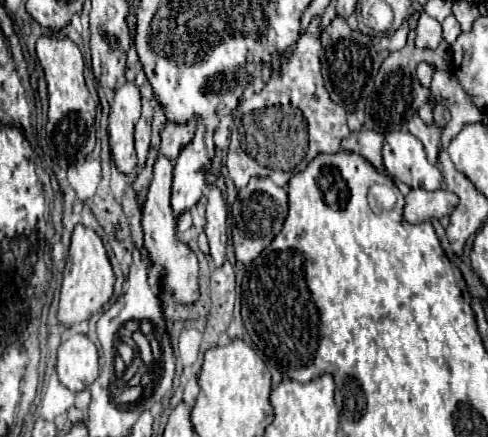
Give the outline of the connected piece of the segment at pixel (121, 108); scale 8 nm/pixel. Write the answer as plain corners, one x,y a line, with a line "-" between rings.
125,82
115,92
109,114
109,142
115,166
123,174
135,172
135,124
141,116
141,90
135,82

